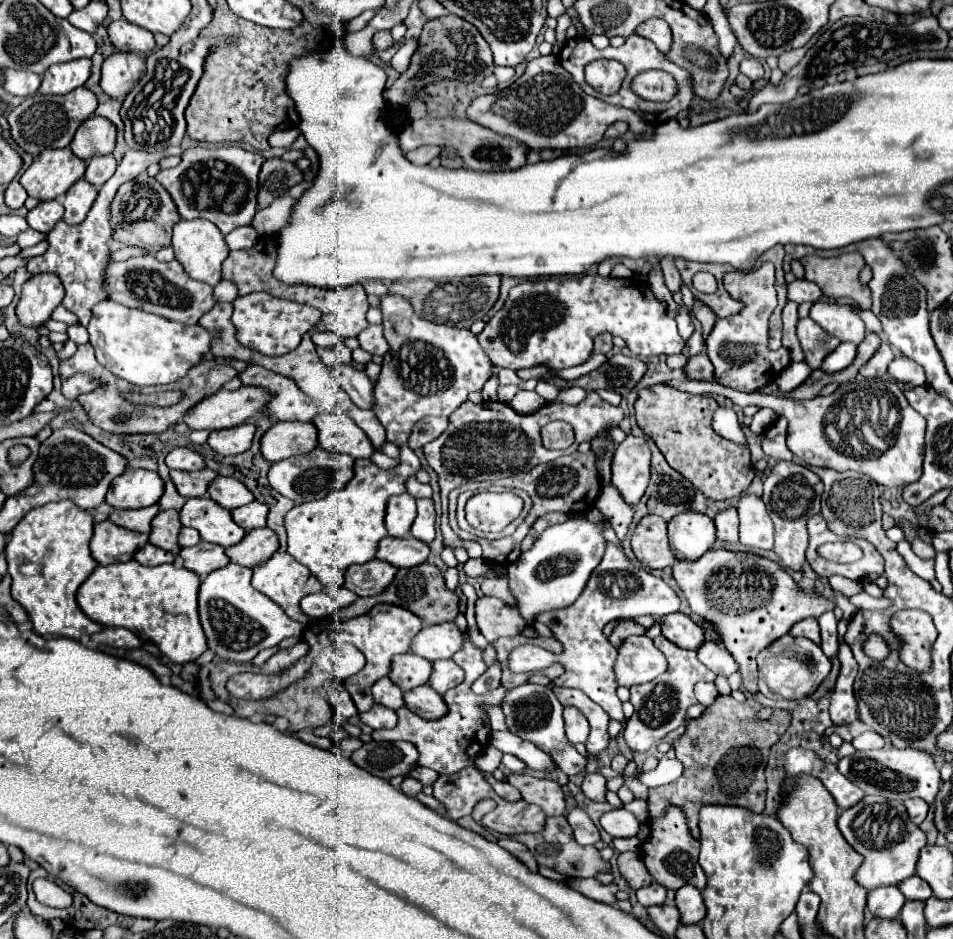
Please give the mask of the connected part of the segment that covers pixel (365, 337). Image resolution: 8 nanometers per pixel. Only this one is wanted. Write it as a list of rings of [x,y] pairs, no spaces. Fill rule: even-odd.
[[[368,325],[360,335],[358,335],[360,347],[372,355],[384,357],[388,351],[388,343],[382,335],[382,325]]]

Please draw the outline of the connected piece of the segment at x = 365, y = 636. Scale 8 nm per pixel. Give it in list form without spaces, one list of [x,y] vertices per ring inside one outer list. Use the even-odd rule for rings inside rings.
[[[378,603],[368,613],[360,615],[360,617],[354,617],[354,619],[348,619],[340,625],[340,631],[336,633],[336,641],[352,643],[366,657],[364,669],[360,673],[348,677],[343,682],[345,689],[352,695],[352,701],[354,701],[354,705],[360,713],[368,711],[374,705],[374,699],[372,699],[372,693],[370,693],[372,685],[378,679],[382,679],[390,673],[390,663],[392,663],[394,655],[410,651],[410,643],[412,643],[412,639],[416,637],[416,633],[420,629],[422,629],[422,619],[418,615],[414,615],[412,611],[408,611],[404,607],[388,605],[388,603]]]

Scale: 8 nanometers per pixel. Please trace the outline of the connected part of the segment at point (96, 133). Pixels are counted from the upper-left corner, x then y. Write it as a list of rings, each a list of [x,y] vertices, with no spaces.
[[[92,115],[88,117],[76,131],[70,149],[80,157],[82,161],[88,161],[96,155],[108,155],[112,153],[116,145],[116,127],[106,117]]]

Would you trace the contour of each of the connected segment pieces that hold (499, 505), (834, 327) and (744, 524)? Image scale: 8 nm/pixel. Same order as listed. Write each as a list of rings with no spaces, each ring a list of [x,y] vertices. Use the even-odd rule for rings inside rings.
[[[482,491],[466,503],[466,521],[474,529],[486,533],[500,533],[520,515],[522,507],[524,501],[512,491]]]
[[[814,303],[810,317],[830,335],[838,337],[840,341],[852,341],[860,345],[866,335],[864,321],[854,311],[852,305],[840,303]]]
[[[742,495],[738,501],[738,515],[740,543],[744,547],[770,551],[774,545],[774,527],[764,507],[764,501],[756,495]]]

